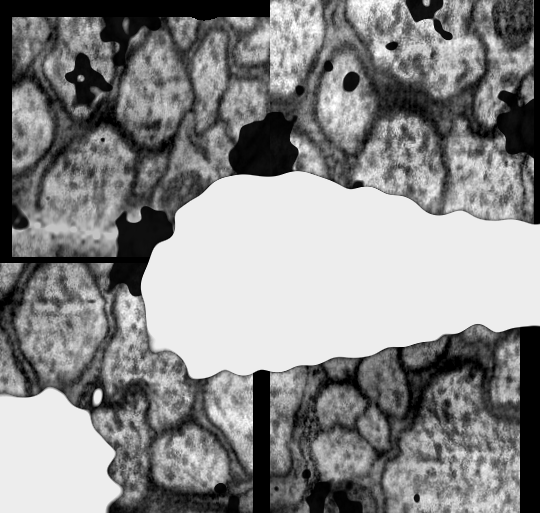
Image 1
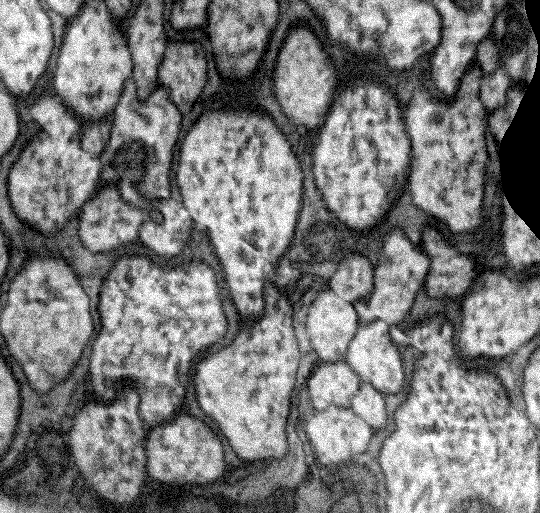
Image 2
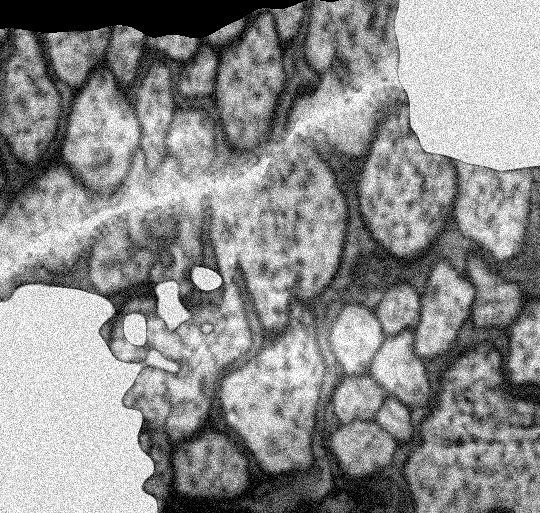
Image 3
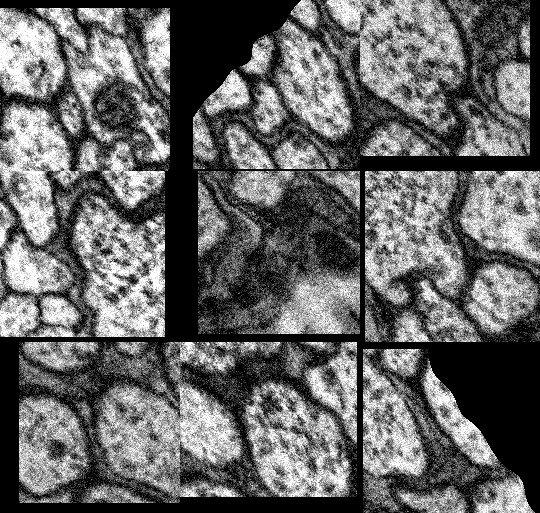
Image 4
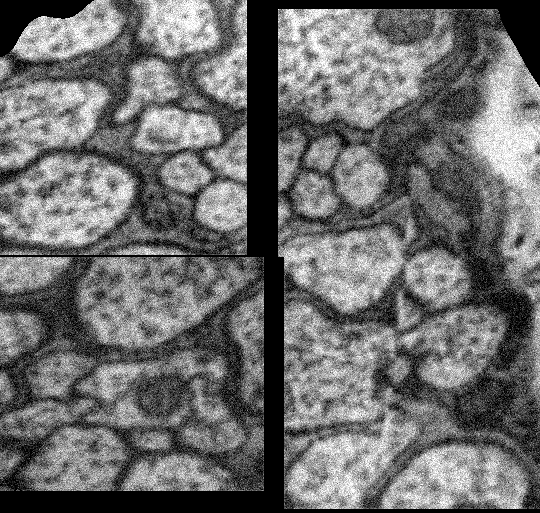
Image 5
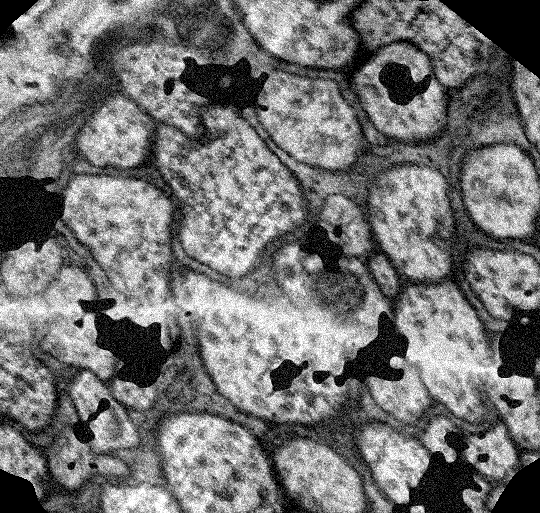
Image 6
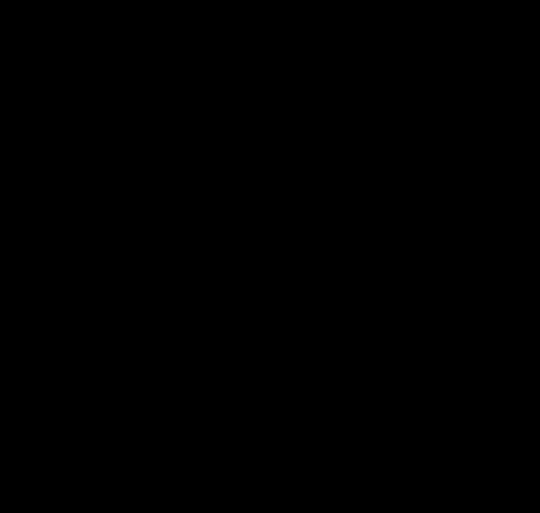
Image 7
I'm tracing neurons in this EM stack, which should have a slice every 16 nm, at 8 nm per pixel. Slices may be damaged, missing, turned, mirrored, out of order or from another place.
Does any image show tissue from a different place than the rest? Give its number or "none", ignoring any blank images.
none

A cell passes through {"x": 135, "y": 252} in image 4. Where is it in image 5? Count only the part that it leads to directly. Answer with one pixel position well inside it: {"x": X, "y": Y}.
{"x": 355, "y": 44}

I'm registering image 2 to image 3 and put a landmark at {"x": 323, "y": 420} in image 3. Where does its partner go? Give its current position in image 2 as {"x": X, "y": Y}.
{"x": 298, "y": 405}

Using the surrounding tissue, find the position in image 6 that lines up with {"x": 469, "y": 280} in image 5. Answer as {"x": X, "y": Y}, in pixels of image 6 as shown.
{"x": 105, "y": 103}

